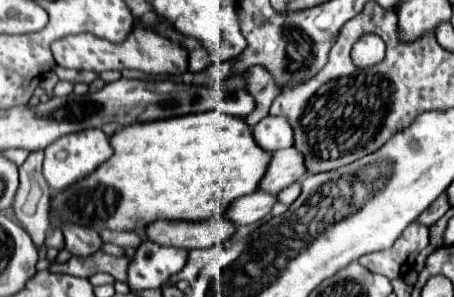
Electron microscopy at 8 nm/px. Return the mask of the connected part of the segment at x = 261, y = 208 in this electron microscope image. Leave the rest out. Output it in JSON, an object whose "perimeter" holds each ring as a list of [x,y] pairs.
{"perimeter":[[[257,190],[255,194],[247,194],[247,196],[231,202],[231,206],[223,214],[223,218],[231,220],[235,226],[255,224],[271,212],[273,204],[275,204],[275,196]]]}

